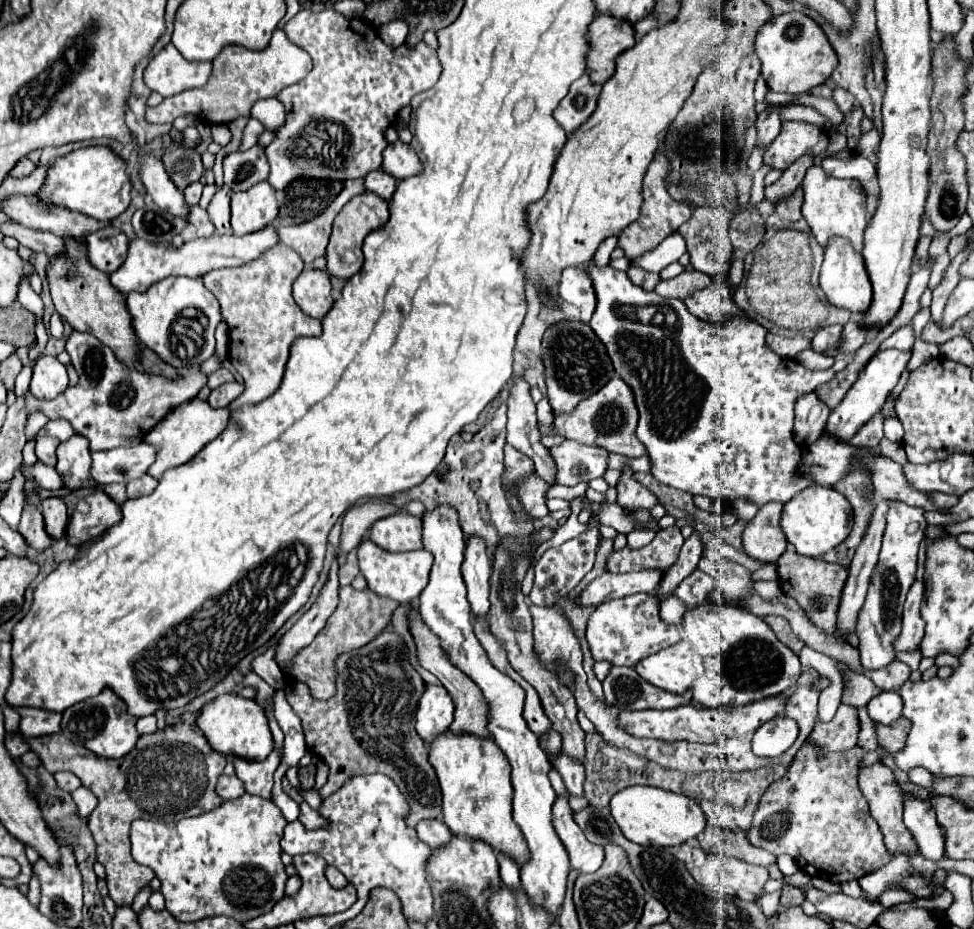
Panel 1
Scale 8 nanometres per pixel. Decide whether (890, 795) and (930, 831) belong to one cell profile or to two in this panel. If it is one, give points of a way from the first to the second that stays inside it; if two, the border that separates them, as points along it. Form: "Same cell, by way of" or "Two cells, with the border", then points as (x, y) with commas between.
Two cells, with the border (905, 795), (903, 797), (903, 821), (906, 825), (906, 828), (913, 834), (914, 840), (918, 845), (919, 853)

